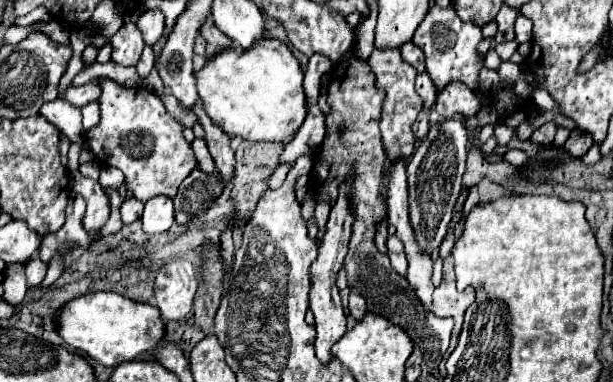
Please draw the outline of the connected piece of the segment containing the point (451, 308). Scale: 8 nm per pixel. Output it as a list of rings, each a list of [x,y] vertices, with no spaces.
[[[449,253],[447,259],[443,261],[443,279],[441,279],[439,287],[435,287],[433,307],[431,307],[431,311],[437,317],[453,317],[455,319],[449,351],[453,351],[457,345],[457,337],[459,337],[461,325],[463,325],[463,315],[473,301],[475,301],[473,287],[467,287],[465,291],[457,291],[457,287],[455,287],[455,273],[451,267],[451,253]]]

